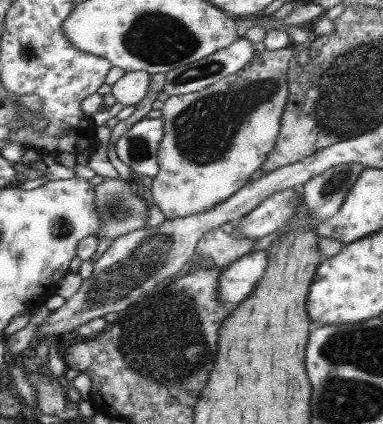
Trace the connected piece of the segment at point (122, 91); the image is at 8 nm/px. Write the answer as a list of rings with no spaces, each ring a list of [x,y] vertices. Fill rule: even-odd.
[[[147,71],[126,72],[124,77],[116,81],[111,89],[116,102],[122,105],[136,105],[148,93],[150,74]]]

